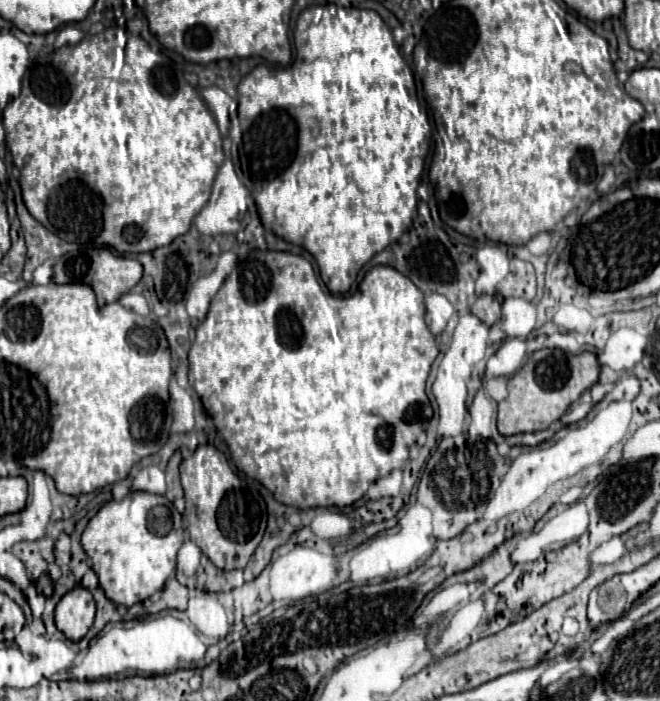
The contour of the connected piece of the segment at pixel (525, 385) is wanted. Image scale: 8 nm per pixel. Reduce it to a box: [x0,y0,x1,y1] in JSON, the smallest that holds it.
[498,349,600,435]

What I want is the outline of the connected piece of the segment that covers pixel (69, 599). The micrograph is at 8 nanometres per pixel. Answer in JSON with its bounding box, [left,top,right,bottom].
[56,585,96,641]

